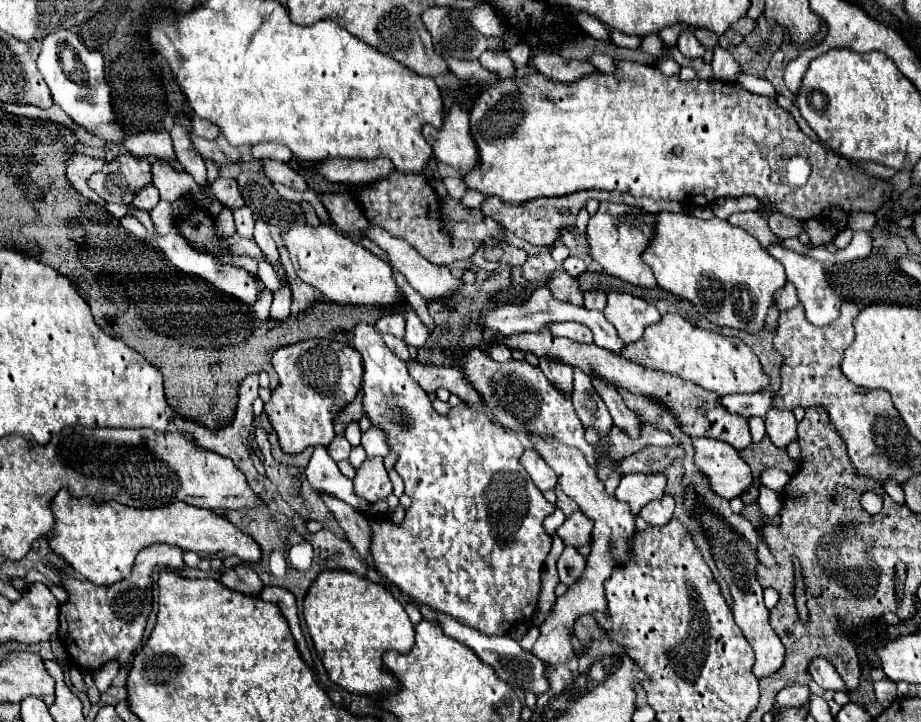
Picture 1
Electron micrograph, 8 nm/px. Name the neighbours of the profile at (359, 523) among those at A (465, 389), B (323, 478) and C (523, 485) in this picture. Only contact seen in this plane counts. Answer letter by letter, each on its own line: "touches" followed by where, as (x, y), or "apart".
A: apart
B: touches (339, 499)
C: touches (371, 542)

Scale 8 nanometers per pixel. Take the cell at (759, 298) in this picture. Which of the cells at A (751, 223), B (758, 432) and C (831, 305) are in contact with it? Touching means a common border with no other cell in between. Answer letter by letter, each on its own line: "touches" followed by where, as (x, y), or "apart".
A: touches (747, 233)
B: apart
C: touches (779, 263)

